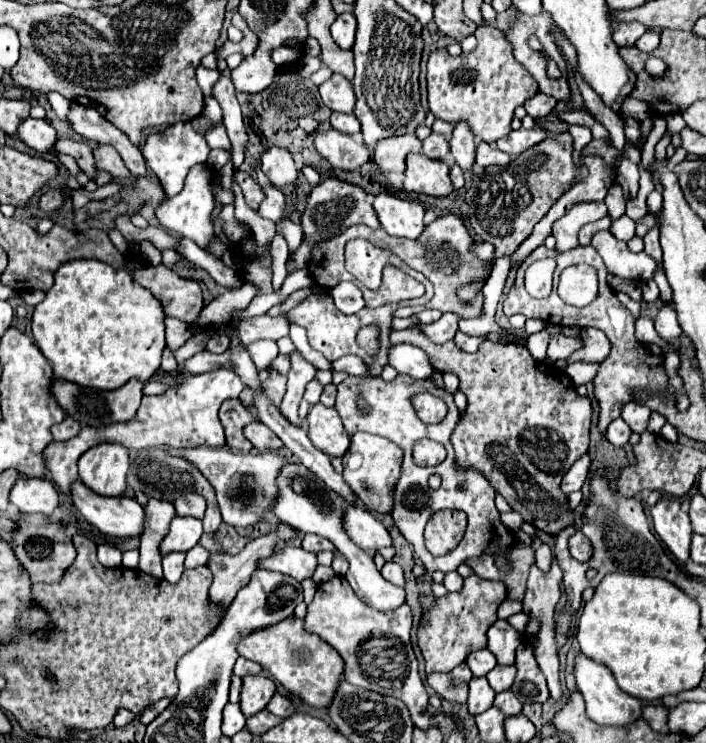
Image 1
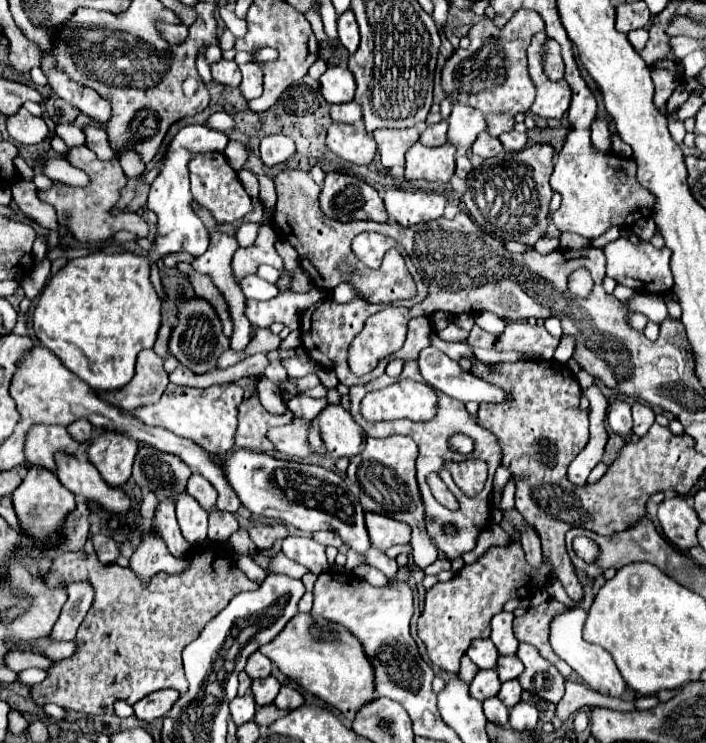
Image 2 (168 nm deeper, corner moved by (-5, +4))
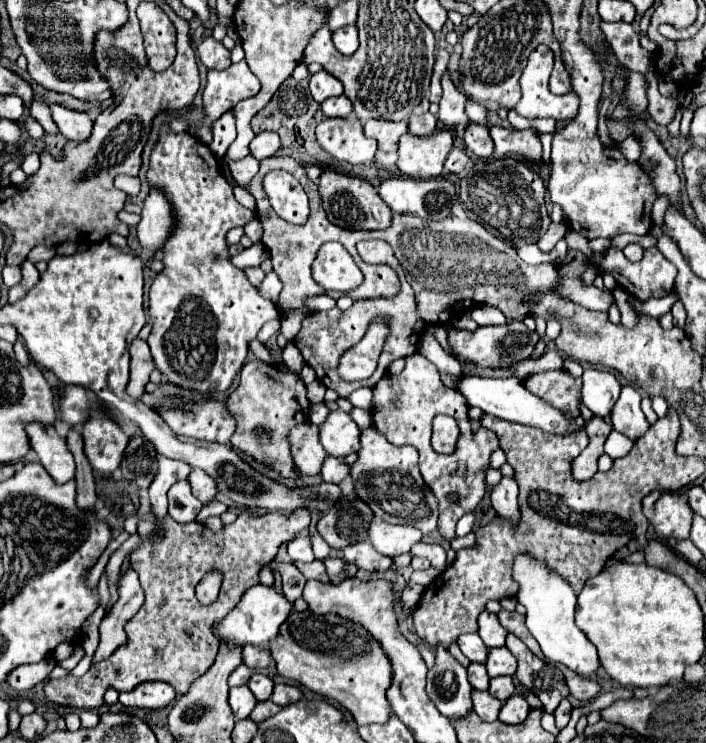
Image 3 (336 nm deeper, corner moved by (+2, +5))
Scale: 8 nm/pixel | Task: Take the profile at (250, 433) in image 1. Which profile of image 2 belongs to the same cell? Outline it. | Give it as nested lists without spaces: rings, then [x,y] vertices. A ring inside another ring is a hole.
[[[294,419],[290,425],[274,427],[268,431],[268,439],[276,445],[276,449],[288,457],[308,457],[310,443],[308,443],[308,431],[312,427],[312,421],[308,419]]]

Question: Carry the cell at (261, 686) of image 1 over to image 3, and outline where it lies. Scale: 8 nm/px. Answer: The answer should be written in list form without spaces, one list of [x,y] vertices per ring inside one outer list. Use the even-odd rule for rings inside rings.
[[[253,674],[247,686],[251,688],[253,696],[261,702],[261,700],[269,700],[269,698],[271,698],[275,684],[273,684],[271,678],[267,678],[267,676],[263,676],[263,674]]]

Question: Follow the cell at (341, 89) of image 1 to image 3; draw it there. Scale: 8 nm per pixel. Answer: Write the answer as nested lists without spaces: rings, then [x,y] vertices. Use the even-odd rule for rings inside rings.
[[[321,70],[321,72],[317,72],[309,78],[309,92],[311,92],[315,102],[323,102],[327,98],[341,96],[343,94],[343,84],[335,76]]]

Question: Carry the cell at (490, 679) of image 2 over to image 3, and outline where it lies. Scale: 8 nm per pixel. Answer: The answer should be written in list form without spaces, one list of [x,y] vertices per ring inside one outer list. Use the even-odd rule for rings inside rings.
[[[469,664],[469,682],[475,690],[487,690],[489,688],[489,674],[485,670],[485,664]]]

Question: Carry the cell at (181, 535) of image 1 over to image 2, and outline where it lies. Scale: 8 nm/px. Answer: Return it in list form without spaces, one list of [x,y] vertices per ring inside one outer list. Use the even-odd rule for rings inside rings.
[[[180,493],[176,499],[176,515],[186,541],[194,545],[206,539],[208,511],[204,511],[194,497],[190,497],[188,493]]]

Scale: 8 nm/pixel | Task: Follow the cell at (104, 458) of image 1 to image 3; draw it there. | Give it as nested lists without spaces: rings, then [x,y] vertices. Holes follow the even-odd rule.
[[[91,416],[83,426],[83,442],[93,470],[109,476],[121,464],[129,436],[109,416]]]

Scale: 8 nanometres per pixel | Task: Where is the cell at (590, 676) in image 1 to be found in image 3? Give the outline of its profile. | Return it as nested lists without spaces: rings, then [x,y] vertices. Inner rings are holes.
[[[521,554],[521,556],[515,558],[513,578],[519,582],[517,600],[527,610],[527,614],[525,614],[527,628],[533,634],[533,638],[539,642],[543,654],[549,660],[559,662],[559,664],[567,666],[569,670],[577,672],[579,676],[591,678],[593,674],[597,674],[597,670],[601,668],[601,662],[599,662],[599,656],[597,656],[597,648],[575,626],[575,620],[573,620],[575,618],[577,598],[575,598],[573,590],[571,590],[571,586],[563,578],[559,578],[557,574],[553,574],[547,566],[543,566],[541,562],[533,560],[529,554]],[[533,580],[545,580],[547,588],[543,588],[543,590],[529,588],[529,584],[533,584]]]

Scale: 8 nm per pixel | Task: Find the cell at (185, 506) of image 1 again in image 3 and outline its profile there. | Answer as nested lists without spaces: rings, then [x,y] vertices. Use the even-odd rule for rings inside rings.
[[[193,468],[187,480],[189,480],[189,484],[191,484],[191,492],[195,494],[197,500],[201,500],[201,502],[209,502],[209,500],[213,500],[213,498],[217,496],[217,486],[215,486],[215,482],[213,482],[203,470]]]

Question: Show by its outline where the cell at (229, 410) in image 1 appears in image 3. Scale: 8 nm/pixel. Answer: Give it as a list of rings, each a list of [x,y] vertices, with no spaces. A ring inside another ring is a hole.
[[[261,360],[245,364],[239,386],[227,398],[227,408],[237,422],[231,446],[263,464],[273,464],[281,472],[281,478],[295,478],[291,446],[285,436],[293,426],[309,418],[309,406],[305,384],[297,374],[283,374],[275,366]]]

